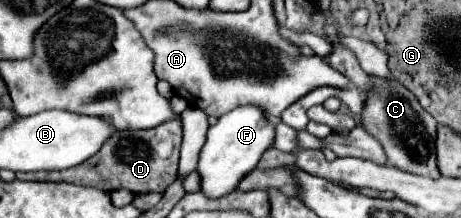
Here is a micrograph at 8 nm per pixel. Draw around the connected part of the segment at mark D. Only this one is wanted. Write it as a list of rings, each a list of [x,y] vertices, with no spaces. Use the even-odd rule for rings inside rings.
[[[173,118],[167,120],[155,128],[149,130],[119,130],[111,138],[105,140],[101,150],[85,160],[83,164],[75,168],[67,168],[61,172],[19,172],[17,178],[21,180],[53,180],[53,182],[75,182],[83,186],[95,186],[99,190],[129,190],[133,194],[147,194],[147,192],[159,192],[163,194],[171,182],[177,180],[177,156],[179,156],[179,144],[181,144],[181,120]],[[163,140],[171,142],[169,156],[159,154],[159,146]]]

